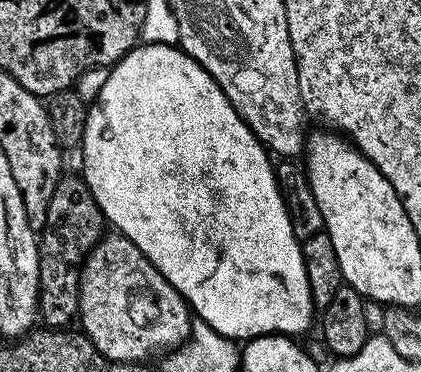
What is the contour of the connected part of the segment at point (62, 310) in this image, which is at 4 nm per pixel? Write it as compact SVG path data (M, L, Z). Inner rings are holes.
M63 175L52 190L52 202L48 206L46 222L49 230L43 231L38 245L40 262L40 286L38 287L38 310L43 325L65 329L75 323L78 315L78 278L80 275L80 255L69 248L54 232L71 232L78 244L93 246L103 239L103 214L92 191L81 175Z

